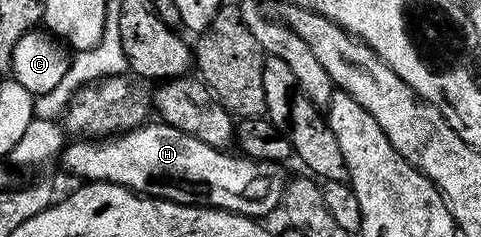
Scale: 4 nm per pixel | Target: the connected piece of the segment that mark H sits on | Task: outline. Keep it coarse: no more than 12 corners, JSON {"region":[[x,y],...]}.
{"region":[[170,125],[70,140],[65,165],[162,201],[265,219],[280,164]]}

